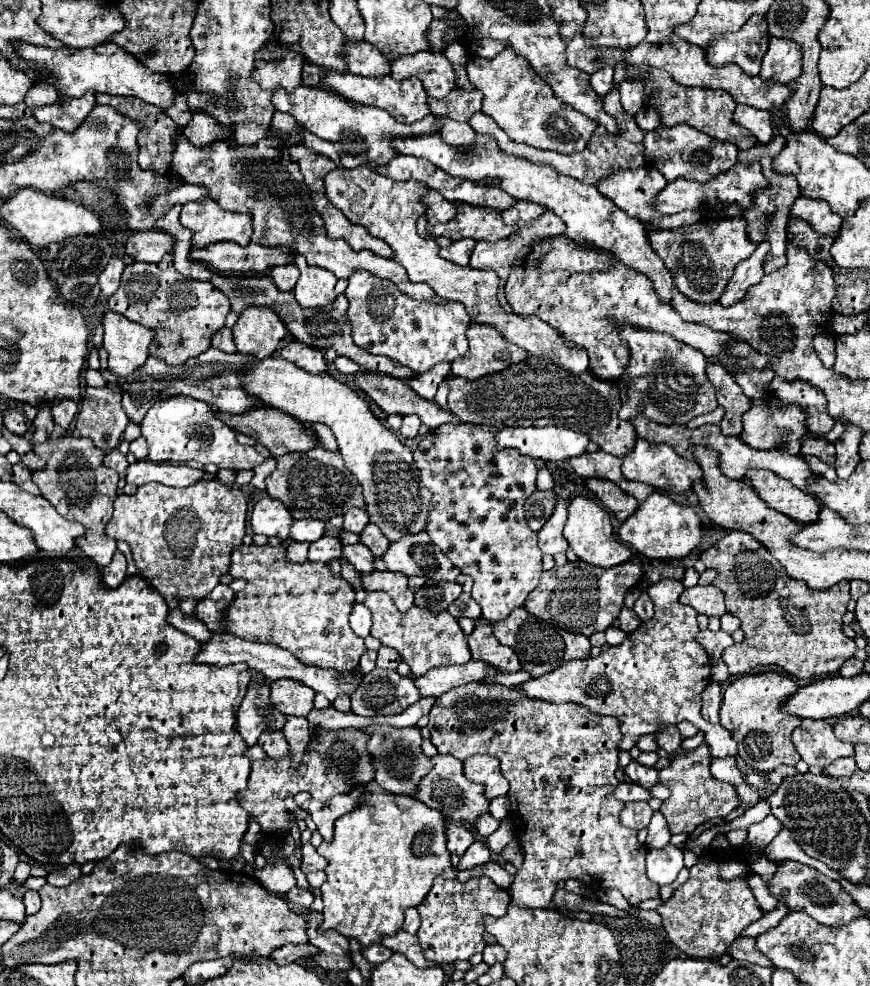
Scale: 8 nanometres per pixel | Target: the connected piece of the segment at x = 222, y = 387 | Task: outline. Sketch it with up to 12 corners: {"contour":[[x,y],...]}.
{"contour":[[217,349],[183,365],[149,357],[125,377],[123,409],[139,423],[153,403],[189,397],[217,411],[267,407],[245,393],[257,357]]}

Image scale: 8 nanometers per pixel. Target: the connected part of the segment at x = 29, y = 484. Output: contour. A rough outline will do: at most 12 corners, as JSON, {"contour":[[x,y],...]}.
{"contour":[[23,463],[13,465],[13,483],[39,495],[31,471]]}

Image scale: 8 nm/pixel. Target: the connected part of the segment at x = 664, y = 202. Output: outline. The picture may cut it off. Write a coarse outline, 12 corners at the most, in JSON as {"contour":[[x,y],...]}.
{"contour":[[733,165],[709,183],[675,179],[655,197],[655,211],[751,207],[767,187],[761,167]]}

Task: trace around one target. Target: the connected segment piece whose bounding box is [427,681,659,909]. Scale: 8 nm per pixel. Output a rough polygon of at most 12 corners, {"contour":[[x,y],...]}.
{"contour":[[473,681],[437,697],[439,753],[501,761],[523,867],[659,897],[621,825],[619,725]]}

